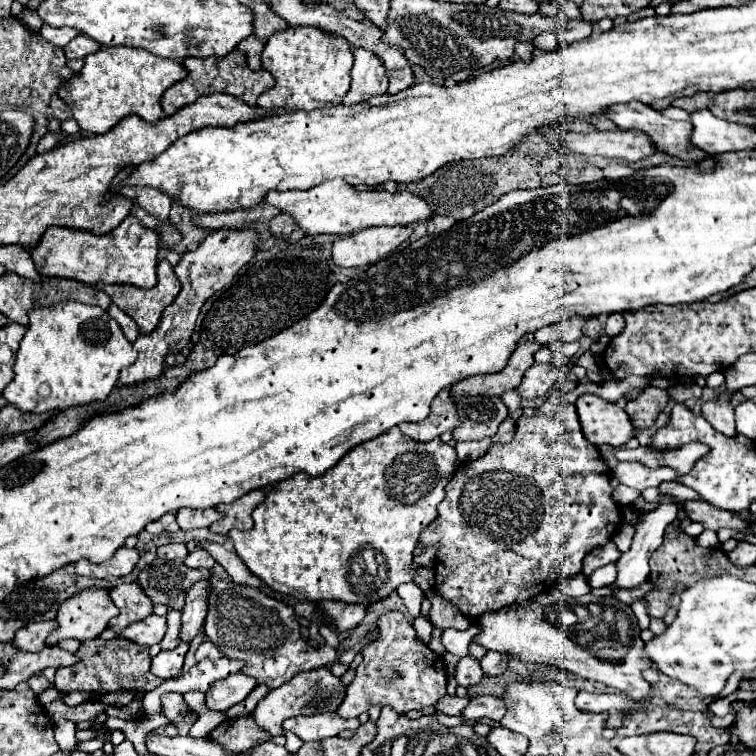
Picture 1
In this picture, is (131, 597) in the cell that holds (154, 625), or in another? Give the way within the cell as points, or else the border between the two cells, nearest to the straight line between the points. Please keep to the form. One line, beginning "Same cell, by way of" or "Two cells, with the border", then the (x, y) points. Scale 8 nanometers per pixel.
Two cells, with the border (120, 635), (123, 629), (126, 629), (130, 624), (142, 621), (154, 613)

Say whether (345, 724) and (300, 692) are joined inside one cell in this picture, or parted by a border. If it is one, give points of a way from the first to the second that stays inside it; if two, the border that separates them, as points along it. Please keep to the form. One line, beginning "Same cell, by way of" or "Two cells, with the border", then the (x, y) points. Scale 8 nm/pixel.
Two cells, with the border (284, 730), (283, 721), (285, 721), (285, 719), (290, 719), (291, 717), (298, 717), (299, 715), (309, 716), (321, 713), (337, 712)

